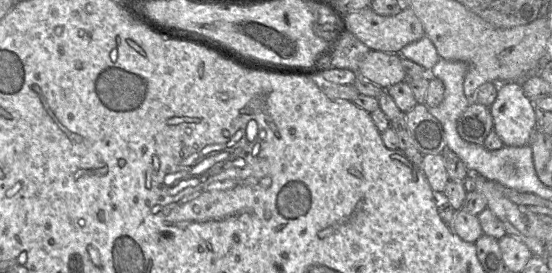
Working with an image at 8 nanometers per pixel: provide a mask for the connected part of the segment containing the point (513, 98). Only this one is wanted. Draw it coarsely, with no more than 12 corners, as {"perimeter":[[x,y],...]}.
{"perimeter":[[501,83],[489,107],[505,146],[530,145],[536,106],[522,84]]}

